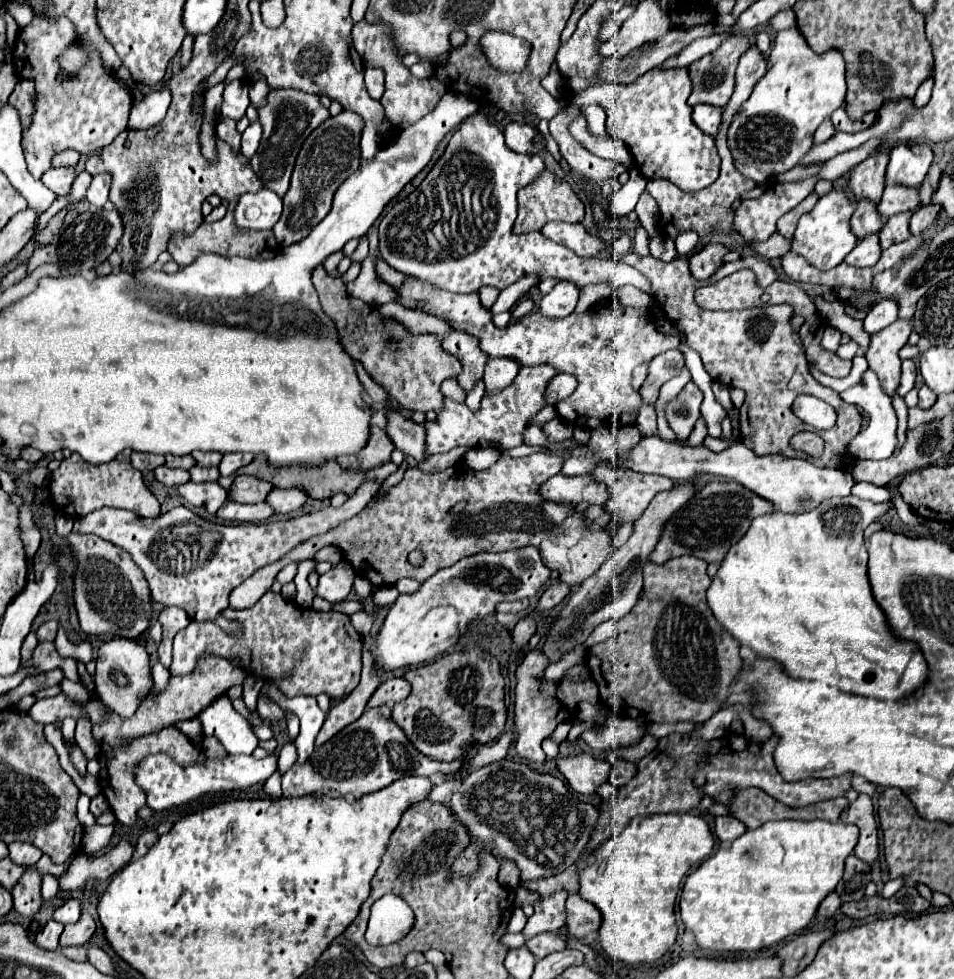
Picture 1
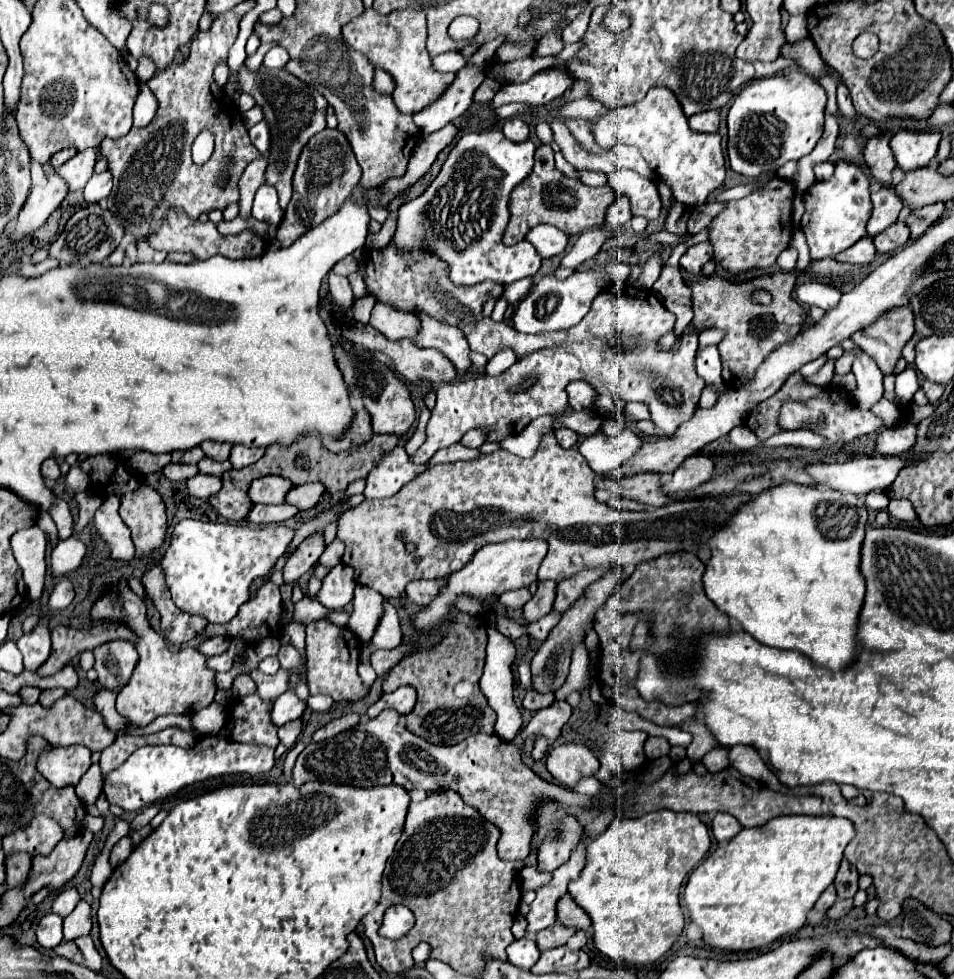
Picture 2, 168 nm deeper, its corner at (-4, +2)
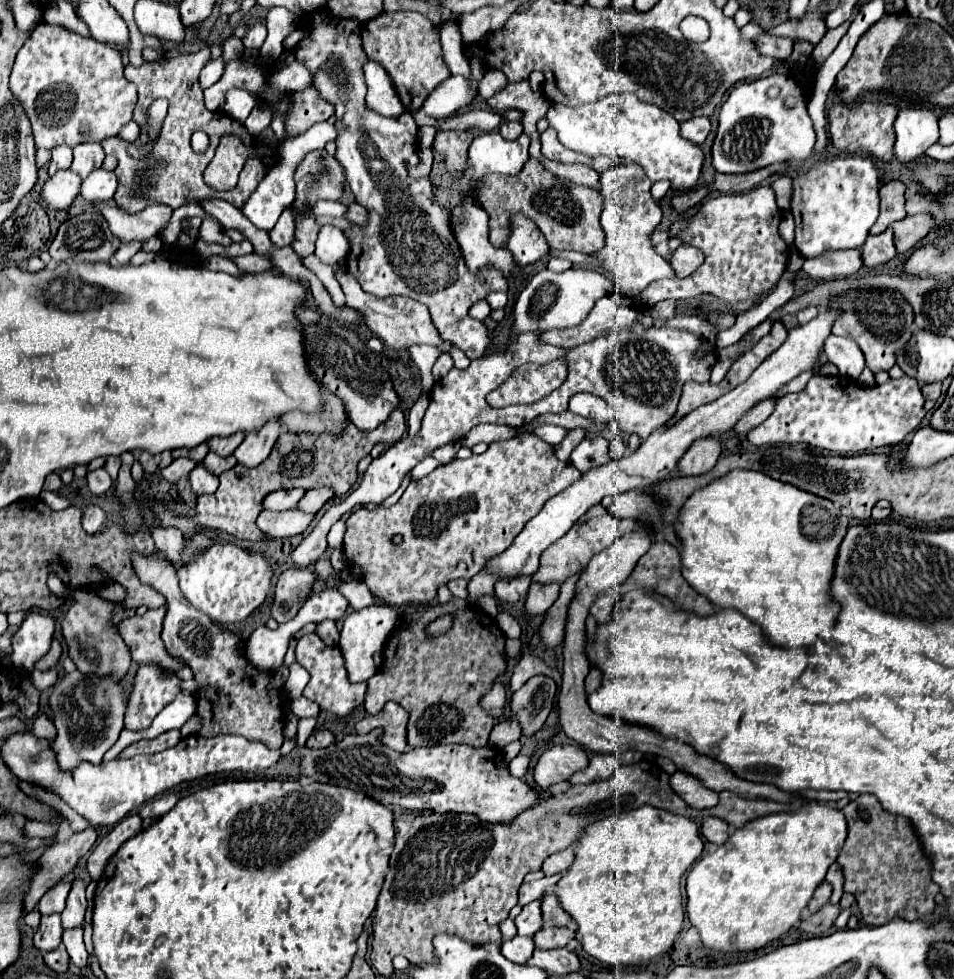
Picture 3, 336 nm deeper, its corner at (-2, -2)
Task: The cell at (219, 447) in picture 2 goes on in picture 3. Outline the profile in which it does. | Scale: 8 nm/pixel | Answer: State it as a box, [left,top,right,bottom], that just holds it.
[208,431,246,457]

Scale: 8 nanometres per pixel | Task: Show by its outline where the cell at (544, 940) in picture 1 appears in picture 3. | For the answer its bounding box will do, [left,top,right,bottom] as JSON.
[532,927,574,949]

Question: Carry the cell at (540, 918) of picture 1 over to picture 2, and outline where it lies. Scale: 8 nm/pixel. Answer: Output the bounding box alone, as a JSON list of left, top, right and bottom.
[526,841,588,935]

